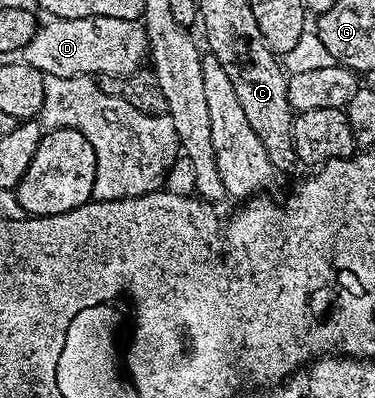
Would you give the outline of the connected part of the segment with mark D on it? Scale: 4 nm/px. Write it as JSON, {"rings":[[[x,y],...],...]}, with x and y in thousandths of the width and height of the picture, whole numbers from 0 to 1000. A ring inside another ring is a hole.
{"rings":[[[261,40],[261,43],[221,43],[219,48],[176,48],[173,43],[157,48],[128,48],[128,55],[109,60],[96,75],[96,85],[80,98],[80,108],[69,108],[69,118],[56,123],[48,143],[51,151],[61,153],[67,163],[104,173],[109,183],[133,193],[219,193],[267,186],[293,186],[315,188],[317,193],[333,193],[336,188],[357,186],[371,181],[371,173],[381,166],[379,153],[387,156],[395,133],[395,98],[389,88],[389,75],[381,60],[363,50],[360,45],[339,43],[288,43],[288,40]]]}

